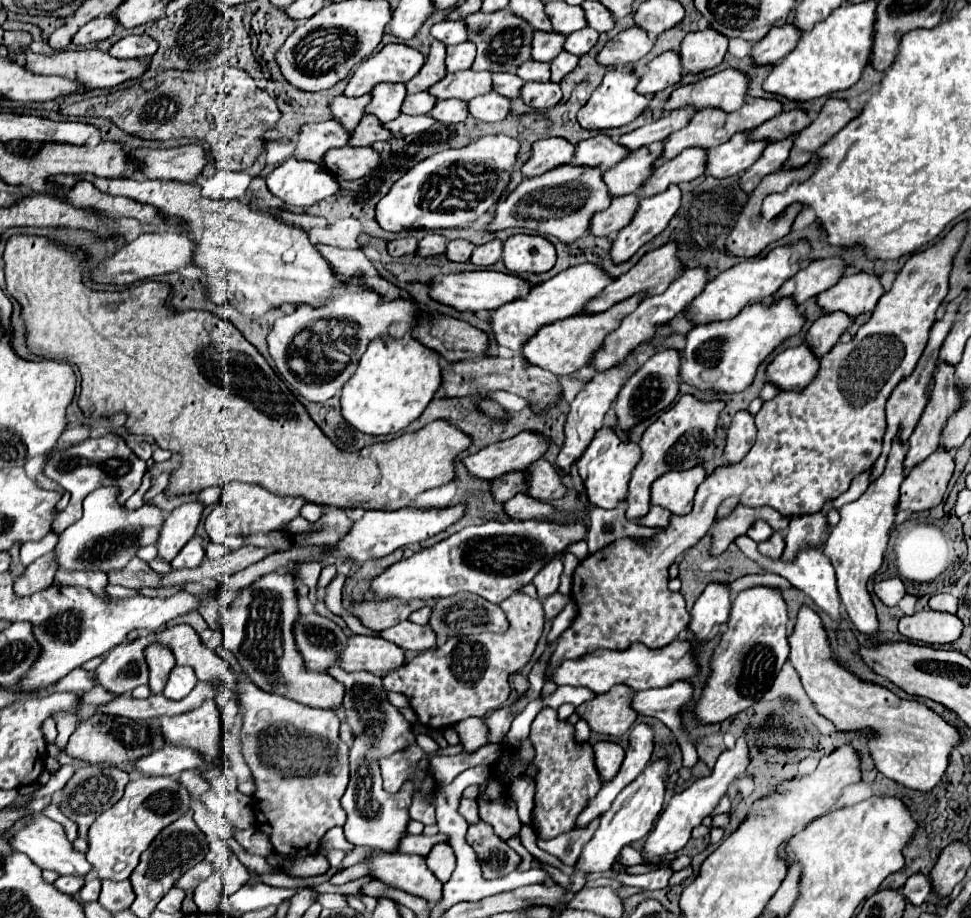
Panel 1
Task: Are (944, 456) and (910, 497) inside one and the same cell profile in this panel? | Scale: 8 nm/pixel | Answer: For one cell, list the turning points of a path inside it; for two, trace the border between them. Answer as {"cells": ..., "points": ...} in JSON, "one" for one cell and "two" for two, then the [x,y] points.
{"cells":"one","points":[[933,476],[913,491]]}

